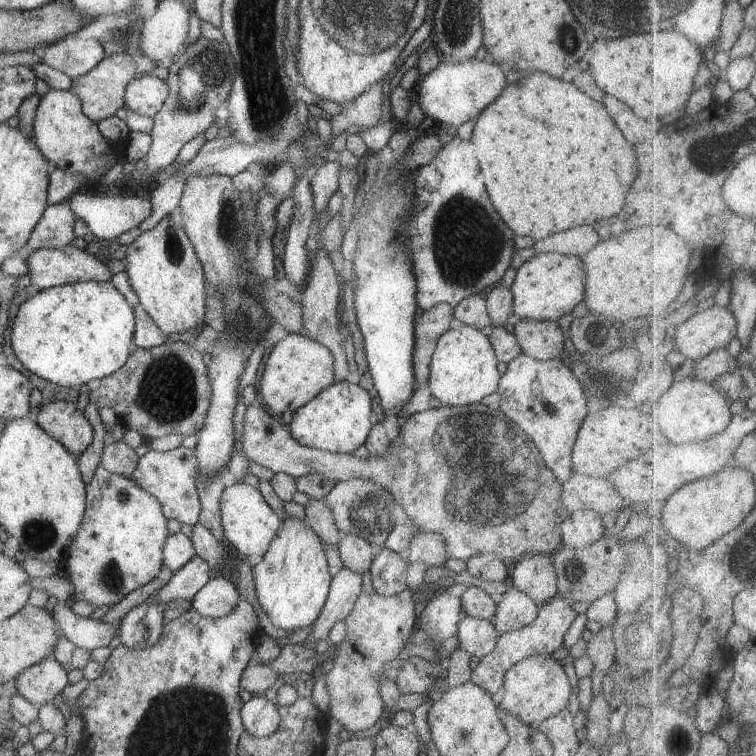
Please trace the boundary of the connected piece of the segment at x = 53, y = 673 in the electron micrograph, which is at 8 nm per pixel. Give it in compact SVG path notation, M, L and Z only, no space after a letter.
M54 657L32 665L15 678L17 692L37 706L52 702L67 684L67 672Z

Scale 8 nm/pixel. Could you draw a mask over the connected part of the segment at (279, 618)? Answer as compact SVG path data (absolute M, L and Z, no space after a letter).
M284 516L283 526L276 538L271 540L266 554L262 557L262 561L253 567L253 581L255 582L254 586L260 608L266 612L266 616L268 616L270 622L276 628L282 628L282 630L286 630L288 633L314 624L326 602L332 578L329 573L326 554L322 550L324 544L322 544L319 536L310 526L303 526L299 520Z

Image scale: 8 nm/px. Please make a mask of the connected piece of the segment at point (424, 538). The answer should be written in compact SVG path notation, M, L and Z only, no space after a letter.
M419 531L409 544L409 548L408 560L410 564L412 562L422 562L429 567L444 566L448 559L444 537L438 533Z

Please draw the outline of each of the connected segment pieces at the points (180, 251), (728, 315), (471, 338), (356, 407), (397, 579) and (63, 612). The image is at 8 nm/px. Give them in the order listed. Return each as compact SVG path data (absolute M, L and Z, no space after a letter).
M172 213L127 246L124 262L128 262L125 271L139 303L164 335L182 334L205 324L208 295L205 272L192 241L186 236L183 226L174 221Z
M715 304L705 311L688 313L676 327L677 359L684 365L699 362L709 354L730 346L736 336L739 336L739 320L728 306Z
M454 324L437 342L434 354L429 364L429 385L434 398L440 400L440 404L451 407L465 407L480 400L488 394L497 392L500 380L500 372L496 369L499 361L496 358L489 338L482 334L481 330L470 325Z
M336 381L332 386L318 393L310 402L303 404L285 419L290 434L300 445L331 453L351 453L365 444L373 423L369 419L372 410L370 394L352 381Z
M382 546L373 558L369 573L376 593L384 596L406 593L406 571L409 563L397 552Z
M52 600L48 607L64 630L66 638L73 645L87 650L89 653L95 648L109 646L117 635L118 623L105 623L102 619L82 617L72 611L65 602Z

